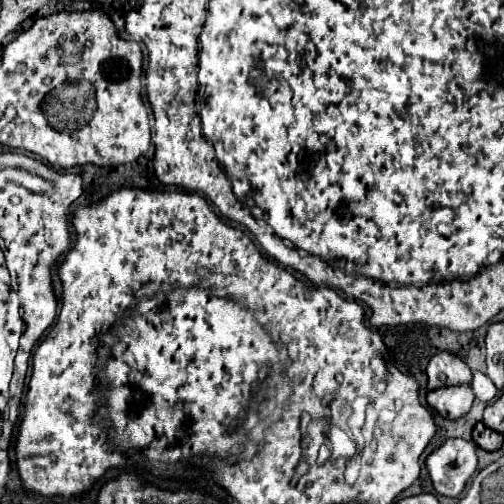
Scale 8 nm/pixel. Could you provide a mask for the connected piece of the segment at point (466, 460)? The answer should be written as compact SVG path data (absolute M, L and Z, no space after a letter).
M446 439L426 457L432 485L436 493L446 497L458 497L464 491L466 481L476 471L476 463L476 445L464 439Z

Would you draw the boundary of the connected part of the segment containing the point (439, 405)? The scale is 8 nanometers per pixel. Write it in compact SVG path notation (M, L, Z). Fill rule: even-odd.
M470 385L442 387L442 389L436 389L436 391L430 391L426 401L442 417L460 419L470 411L470 407L474 403L474 393L472 393Z

